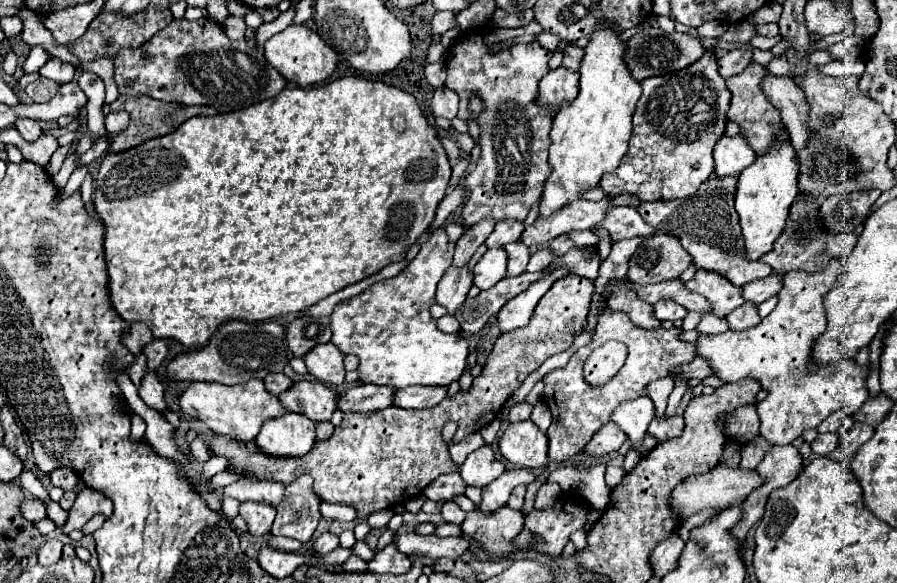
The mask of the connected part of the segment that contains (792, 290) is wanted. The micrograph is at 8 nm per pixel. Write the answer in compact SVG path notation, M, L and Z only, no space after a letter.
M832 259L820 273L808 275L804 271L790 271L784 275L778 293L776 309L762 319L754 329L726 331L720 335L698 335L694 347L696 357L710 363L714 377L724 383L740 381L744 377L758 379L768 397L757 404L760 435L772 445L788 445L806 429L816 429L830 413L852 407L854 411L868 399L866 377L870 367L858 367L854 359L842 359L836 365L822 367L822 371L806 371L814 339L826 329L826 313L822 295L844 273L844 259Z

